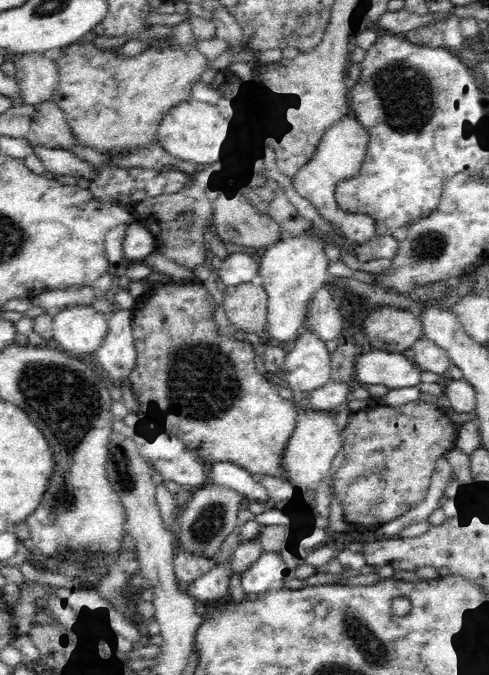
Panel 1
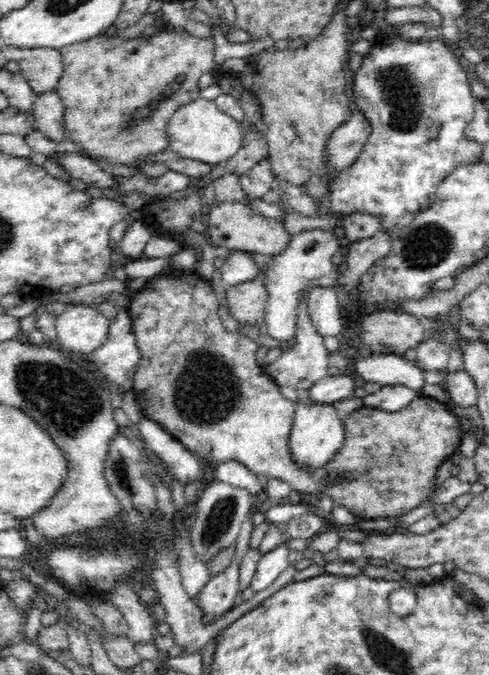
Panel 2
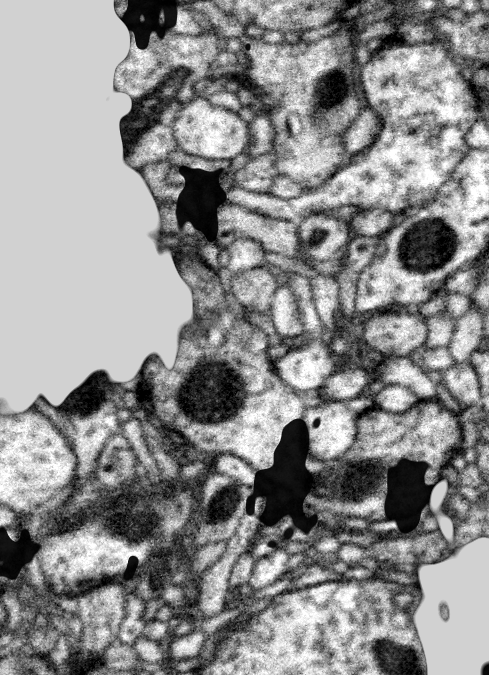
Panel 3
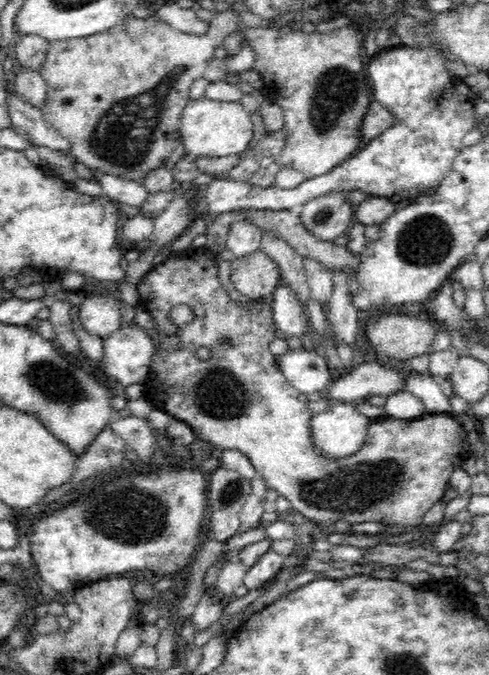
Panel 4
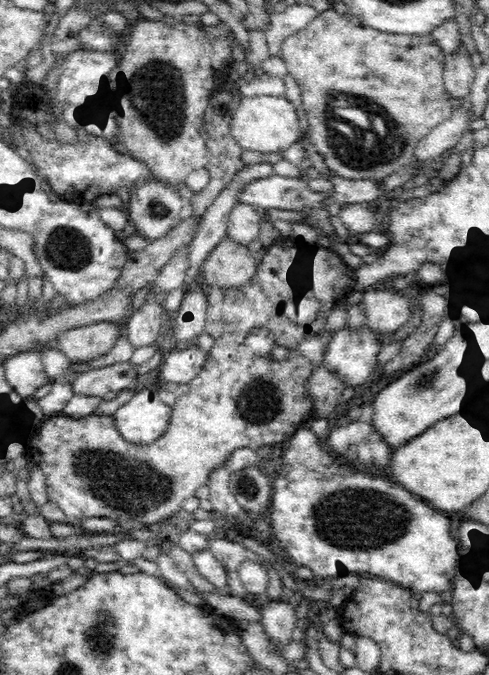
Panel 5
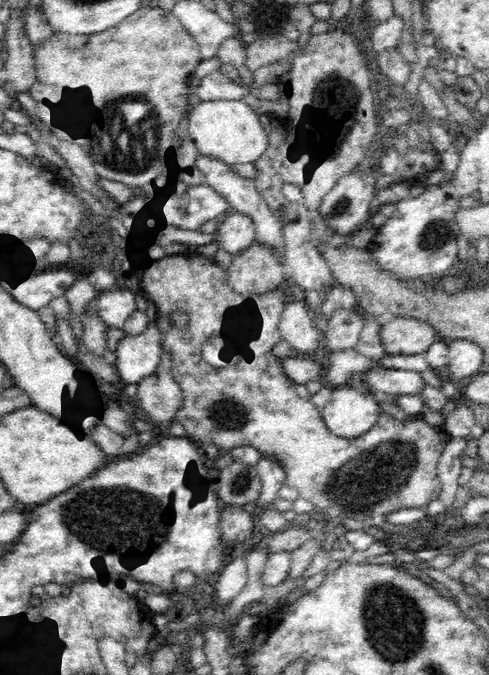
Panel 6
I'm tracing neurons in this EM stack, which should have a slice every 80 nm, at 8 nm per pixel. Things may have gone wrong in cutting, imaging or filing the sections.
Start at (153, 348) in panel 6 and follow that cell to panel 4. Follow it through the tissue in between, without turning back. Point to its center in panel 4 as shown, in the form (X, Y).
(129, 350)

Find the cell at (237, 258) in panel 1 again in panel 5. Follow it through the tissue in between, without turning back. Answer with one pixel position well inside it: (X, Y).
(243, 225)

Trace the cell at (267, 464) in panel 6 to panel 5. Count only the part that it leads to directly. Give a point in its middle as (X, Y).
(221, 500)

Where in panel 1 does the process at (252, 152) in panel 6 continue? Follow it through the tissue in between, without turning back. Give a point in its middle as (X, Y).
(193, 132)

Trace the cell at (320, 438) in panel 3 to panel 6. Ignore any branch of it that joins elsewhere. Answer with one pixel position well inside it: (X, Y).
(348, 415)

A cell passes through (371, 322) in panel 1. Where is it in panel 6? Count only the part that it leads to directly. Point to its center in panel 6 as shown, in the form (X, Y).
(402, 336)

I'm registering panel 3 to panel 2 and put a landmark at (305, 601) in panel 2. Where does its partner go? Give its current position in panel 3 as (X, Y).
(303, 609)

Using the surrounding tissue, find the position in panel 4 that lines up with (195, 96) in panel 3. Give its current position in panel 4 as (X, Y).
(195, 95)

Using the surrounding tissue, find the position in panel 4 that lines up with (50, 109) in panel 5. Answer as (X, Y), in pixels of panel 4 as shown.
(431, 105)

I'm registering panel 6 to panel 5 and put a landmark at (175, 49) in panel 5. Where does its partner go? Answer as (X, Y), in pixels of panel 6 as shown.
(316, 64)

